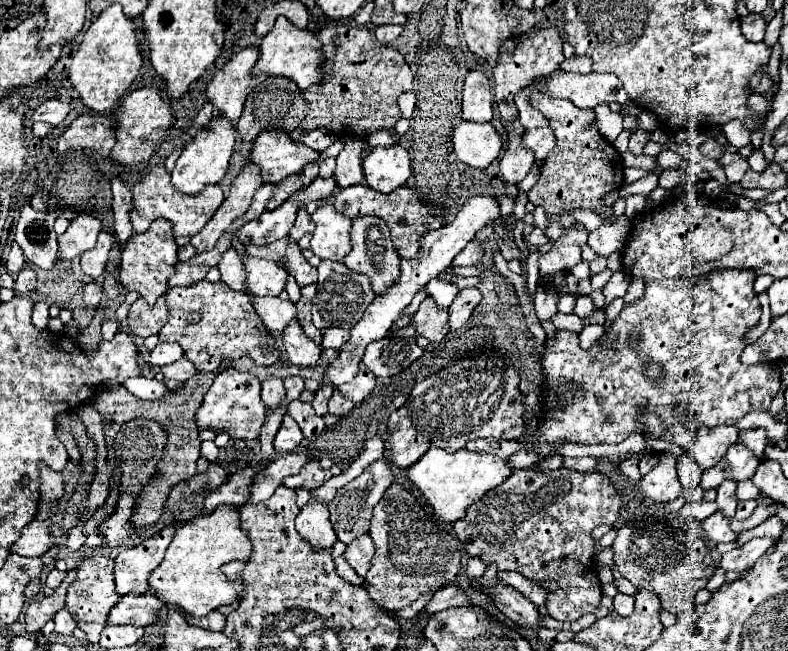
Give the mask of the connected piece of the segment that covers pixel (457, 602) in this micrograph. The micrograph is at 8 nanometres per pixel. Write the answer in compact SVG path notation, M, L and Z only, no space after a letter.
M446 585L434 593L432 601L426 605L426 613L432 615L432 613L444 611L448 607L462 607L462 605L472 605L470 597L462 589L458 589L454 585Z

